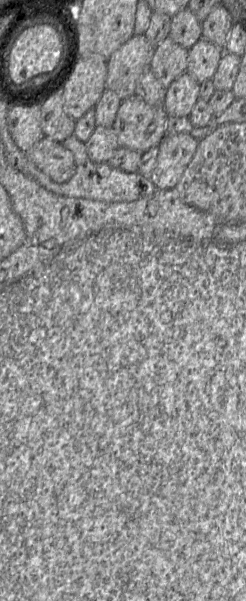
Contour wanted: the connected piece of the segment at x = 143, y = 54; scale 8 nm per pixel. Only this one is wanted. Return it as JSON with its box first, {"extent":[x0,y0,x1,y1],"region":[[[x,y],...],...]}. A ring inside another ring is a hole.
{"extent":[106,34,155,100],"region":[[[134,34],[108,58],[106,88],[114,91],[122,100],[135,95],[137,81],[145,70],[150,69],[154,52],[155,46],[144,34]]]}

